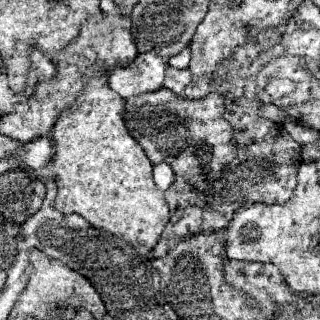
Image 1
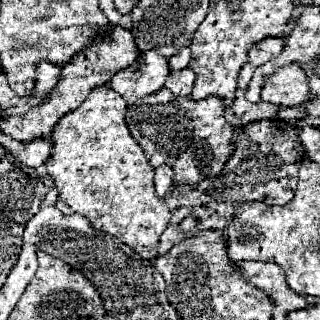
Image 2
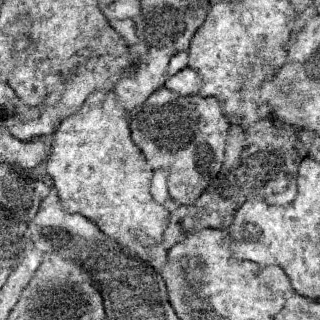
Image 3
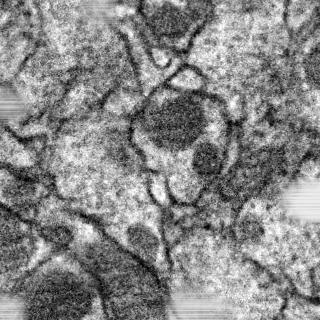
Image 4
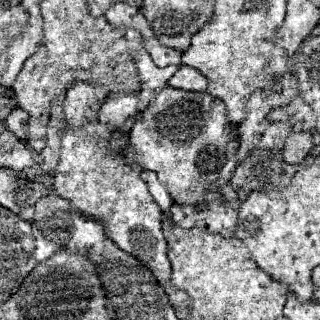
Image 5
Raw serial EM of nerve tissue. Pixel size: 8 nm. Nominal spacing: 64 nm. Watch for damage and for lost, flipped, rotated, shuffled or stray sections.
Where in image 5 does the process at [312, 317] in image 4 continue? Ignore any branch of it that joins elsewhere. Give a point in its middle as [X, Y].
[314, 318]

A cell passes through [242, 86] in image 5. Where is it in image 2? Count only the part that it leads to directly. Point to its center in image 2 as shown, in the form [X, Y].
[252, 0]

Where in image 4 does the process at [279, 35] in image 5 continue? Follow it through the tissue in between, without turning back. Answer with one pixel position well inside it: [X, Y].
[302, 7]

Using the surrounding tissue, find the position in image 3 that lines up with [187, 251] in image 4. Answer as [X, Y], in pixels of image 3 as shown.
[187, 251]

